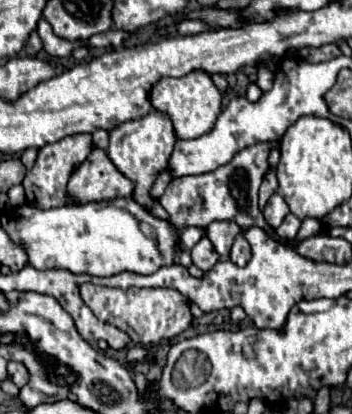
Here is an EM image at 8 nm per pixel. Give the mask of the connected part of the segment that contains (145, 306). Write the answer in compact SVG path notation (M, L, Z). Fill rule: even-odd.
M83 284L81 298L91 308L91 312L107 324L113 324L127 332L135 344L153 346L161 340L171 340L185 332L191 322L193 314L189 308L189 298L183 296L175 288L109 288L97 284Z

